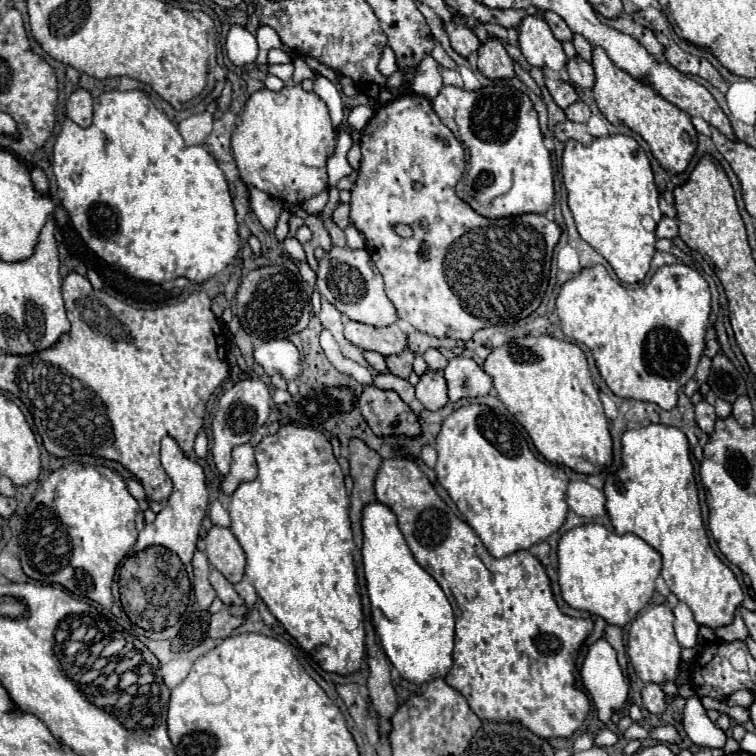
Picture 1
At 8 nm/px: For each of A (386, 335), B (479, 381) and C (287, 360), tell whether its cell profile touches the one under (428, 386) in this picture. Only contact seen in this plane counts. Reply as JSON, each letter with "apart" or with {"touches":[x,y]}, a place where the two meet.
{"A":"apart","B":{"touches":[446,384]},"C":"apart"}

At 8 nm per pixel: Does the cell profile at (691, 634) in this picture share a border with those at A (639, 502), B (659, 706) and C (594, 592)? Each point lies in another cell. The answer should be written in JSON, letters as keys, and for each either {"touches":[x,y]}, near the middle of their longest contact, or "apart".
{"A":{"touches":[691,611]},"B":"apart","C":"apart"}

